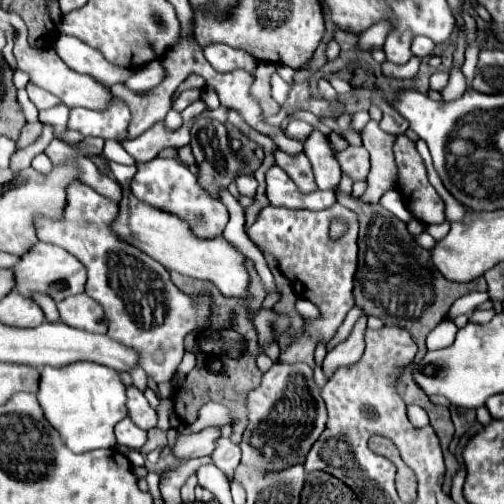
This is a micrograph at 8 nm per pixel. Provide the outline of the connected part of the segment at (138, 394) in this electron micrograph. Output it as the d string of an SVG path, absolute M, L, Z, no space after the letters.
M127 386L127 410L129 410L129 418L139 428L149 430L149 428L157 426L155 410L149 406L149 402L143 396L143 392L137 390L135 386Z

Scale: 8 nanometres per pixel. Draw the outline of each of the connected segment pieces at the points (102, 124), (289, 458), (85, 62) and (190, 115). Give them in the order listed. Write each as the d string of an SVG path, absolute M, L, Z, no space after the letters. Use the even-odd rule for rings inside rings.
M121 100L113 104L113 108L105 112L93 112L85 110L83 114L77 114L77 108L71 110L67 128L77 130L83 136L101 136L101 138L113 138L117 142L125 140L125 128L129 126L131 114L127 104Z
M273 364L261 384L247 394L249 424L243 432L241 464L261 470L261 474L303 464L311 446L319 440L327 424L327 408L307 364ZM311 410L311 418L307 414Z
M59 35L55 41L55 52L69 68L77 72L87 72L105 86L125 82L133 74L133 72L121 72L119 68L113 70L107 62L103 62L103 56L97 50L93 50L72 36Z
M197 100L197 102L193 102L193 104L189 104L183 112L181 112L181 116L183 116L183 122L187 124L187 122L191 122L195 116L199 116L201 112L205 110L205 104L201 102L201 100Z

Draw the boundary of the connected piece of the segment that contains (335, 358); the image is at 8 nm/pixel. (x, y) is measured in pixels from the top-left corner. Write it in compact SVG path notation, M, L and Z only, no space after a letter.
M359 318L353 332L349 334L349 338L339 342L331 352L327 352L327 356L323 360L323 372L327 378L331 376L331 372L335 372L335 368L355 364L361 358L365 328L367 328L367 318Z

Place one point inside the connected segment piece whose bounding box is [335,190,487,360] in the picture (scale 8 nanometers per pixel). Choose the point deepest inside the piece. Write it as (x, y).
(395, 281)

